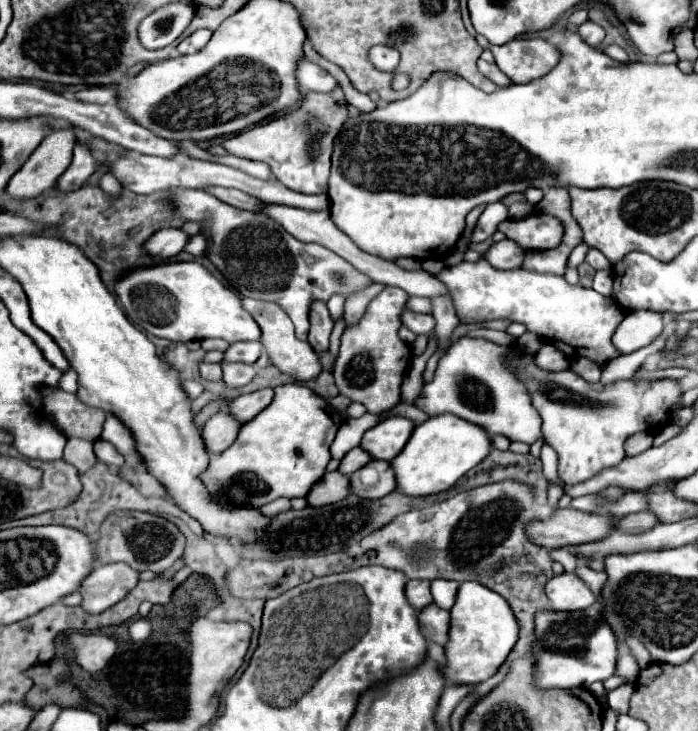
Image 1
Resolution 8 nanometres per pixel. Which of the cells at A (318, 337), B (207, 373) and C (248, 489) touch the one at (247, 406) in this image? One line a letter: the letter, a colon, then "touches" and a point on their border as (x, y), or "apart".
A: apart
B: apart
C: touches (261, 410)

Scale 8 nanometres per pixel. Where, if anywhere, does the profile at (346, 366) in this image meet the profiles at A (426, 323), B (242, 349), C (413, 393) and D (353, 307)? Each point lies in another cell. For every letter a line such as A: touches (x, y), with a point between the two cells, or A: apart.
A: touches (400, 314)
B: apart
C: touches (404, 377)
D: touches (365, 309)

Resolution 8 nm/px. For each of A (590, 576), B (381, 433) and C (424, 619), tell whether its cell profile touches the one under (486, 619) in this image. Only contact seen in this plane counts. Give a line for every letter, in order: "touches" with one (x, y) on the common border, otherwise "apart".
A: apart
B: apart
C: touches (448, 627)

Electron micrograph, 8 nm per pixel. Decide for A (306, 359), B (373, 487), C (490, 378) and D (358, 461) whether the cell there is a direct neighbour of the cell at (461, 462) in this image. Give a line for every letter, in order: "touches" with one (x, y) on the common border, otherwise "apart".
A: apart
B: touches (393, 475)
C: touches (464, 419)
D: apart

